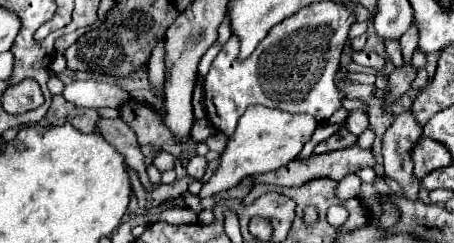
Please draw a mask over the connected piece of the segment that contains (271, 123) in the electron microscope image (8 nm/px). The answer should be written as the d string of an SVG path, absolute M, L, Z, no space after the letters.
M250 106L250 110L246 110L246 114L242 114L242 118L238 120L234 138L228 140L228 146L220 156L220 168L202 186L202 190L198 192L198 198L210 198L212 194L228 190L246 176L266 174L286 166L300 154L304 144L310 142L316 128L318 128L318 122L310 114L288 114L288 112L270 110L264 106Z

